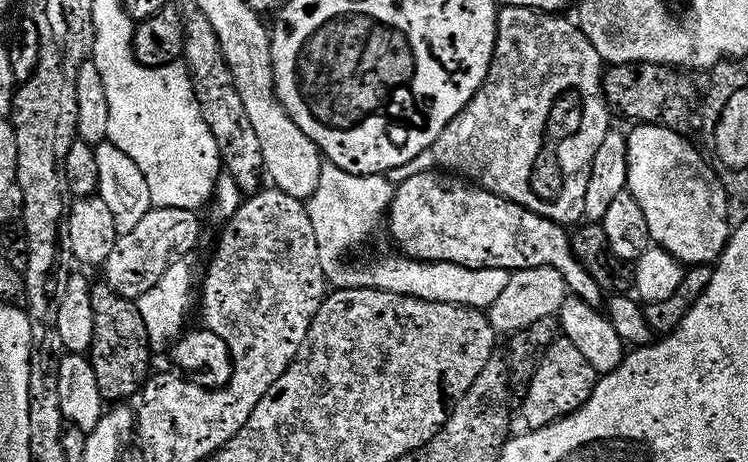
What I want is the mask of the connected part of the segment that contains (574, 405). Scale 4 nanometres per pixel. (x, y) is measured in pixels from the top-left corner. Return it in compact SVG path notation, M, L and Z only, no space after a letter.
M563 338L553 339L544 348L536 365L536 373L526 387L528 397L524 400L524 420L529 429L545 428L547 424L554 424L563 420L586 403L596 389L598 374L582 358L578 346L574 346Z

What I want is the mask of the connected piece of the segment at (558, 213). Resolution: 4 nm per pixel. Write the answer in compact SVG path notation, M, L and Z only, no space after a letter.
M533 8L499 9L492 65L474 98L442 130L430 149L441 169L467 178L479 187L514 202L556 224L576 226L585 219L586 186L594 154L598 154L610 131L610 109L604 98L603 58L590 46L586 34L560 14L536 12Z

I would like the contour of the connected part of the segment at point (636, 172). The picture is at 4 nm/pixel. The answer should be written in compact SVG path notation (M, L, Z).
M637 123L631 133L627 133L628 141L628 186L627 191L642 206L642 214L646 214L646 226L651 243L658 248L665 248L673 258L685 266L691 264L715 265L724 247L728 244L730 227L728 228L728 204L721 185L708 173L708 164L700 157L700 152L684 136L676 133L672 126Z

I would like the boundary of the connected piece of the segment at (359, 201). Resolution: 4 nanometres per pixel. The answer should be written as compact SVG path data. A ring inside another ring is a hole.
M325 163L320 169L320 181L314 194L306 201L314 235L318 238L318 254L324 277L329 285L349 288L381 288L387 292L406 294L443 304L467 304L470 308L487 310L506 290L511 272L501 268L463 268L457 264L437 264L414 260L395 254L389 260L380 260L373 268L347 268L344 259L351 248L364 244L385 223L392 205L394 184L387 175L355 176L346 170Z

